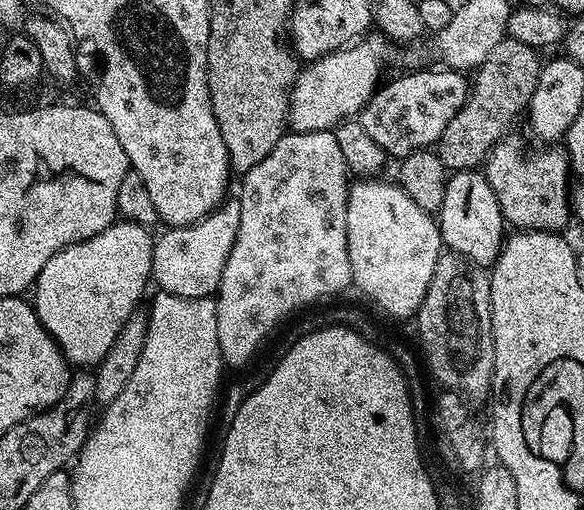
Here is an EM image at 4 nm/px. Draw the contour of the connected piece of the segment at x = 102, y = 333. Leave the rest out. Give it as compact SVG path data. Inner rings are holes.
M118 219L113 224L108 225L103 231L99 231L95 235L91 235L91 239L83 239L74 245L65 245L55 255L51 255L51 259L47 259L47 267L43 267L43 271L37 277L37 283L31 293L31 304L37 310L37 317L43 323L43 327L55 339L55 343L61 349L61 354L65 356L65 360L73 367L96 367L100 365L103 358L107 355L107 351L111 351L111 343L115 343L115 339L119 339L119 331L123 331L123 327L127 323L127 319L131 319L133 313L138 312L141 296L145 293L145 288L151 285L152 271L152 251L154 244L154 234L146 226L137 225L134 221L126 221Z

